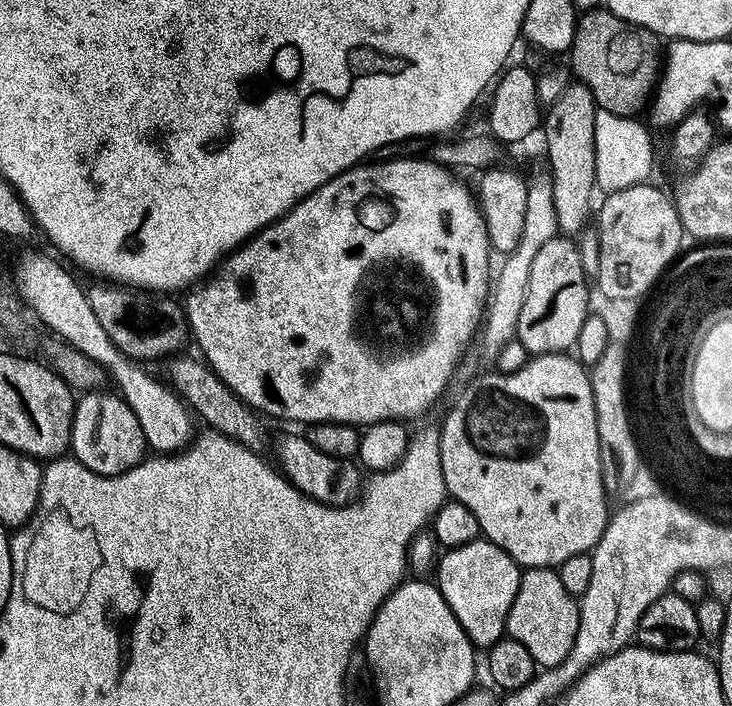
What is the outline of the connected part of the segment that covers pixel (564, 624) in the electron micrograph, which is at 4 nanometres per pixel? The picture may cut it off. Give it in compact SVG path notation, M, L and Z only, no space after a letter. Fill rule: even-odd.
M526 568L520 574L520 589L507 615L507 637L522 642L535 659L537 667L552 667L565 660L578 634L580 605L562 586L559 571L550 568Z

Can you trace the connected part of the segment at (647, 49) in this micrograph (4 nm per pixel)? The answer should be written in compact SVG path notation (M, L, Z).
M597 6L585 11L577 19L576 33L570 49L570 68L575 79L581 84L585 84L594 94L597 109L613 112L615 116L635 117L636 111L640 107L649 103L654 89L658 83L658 73L662 68L662 52L656 49L658 37L656 33L648 28L643 28L637 24L632 24L628 20L623 20L613 12L608 11L603 6Z

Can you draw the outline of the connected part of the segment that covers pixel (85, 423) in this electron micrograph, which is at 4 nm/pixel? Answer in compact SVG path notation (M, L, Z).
M97 390L83 393L76 401L73 414L70 452L91 472L99 476L117 476L130 470L146 456L146 445L138 414L130 410L123 396L115 391Z

